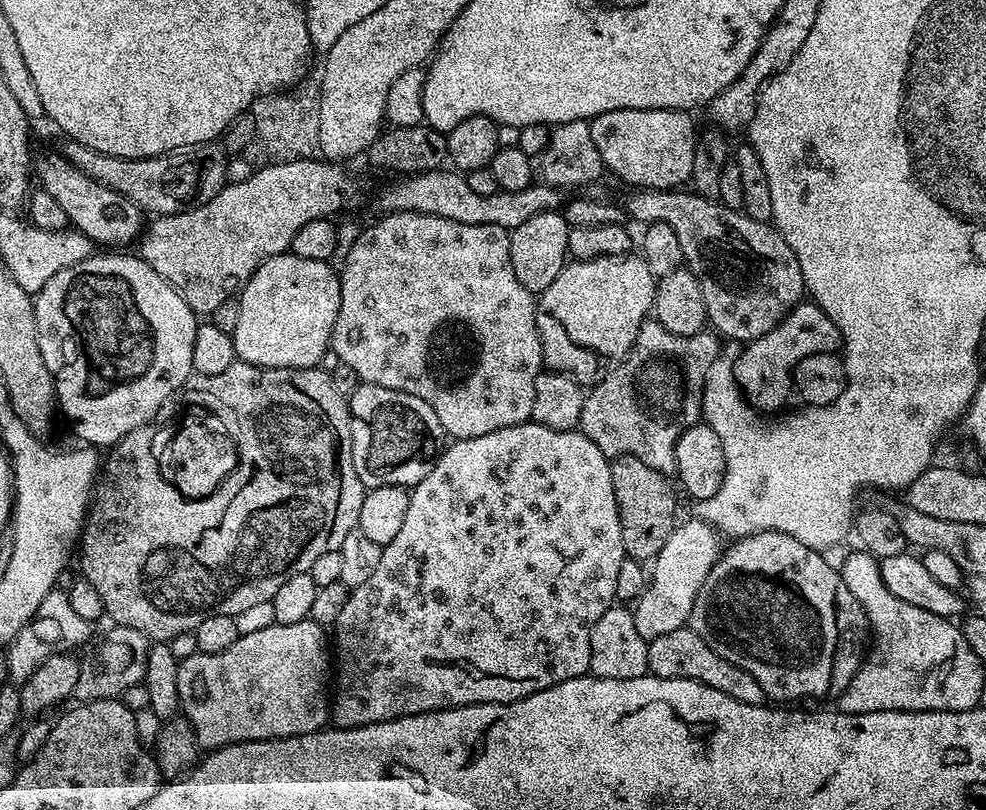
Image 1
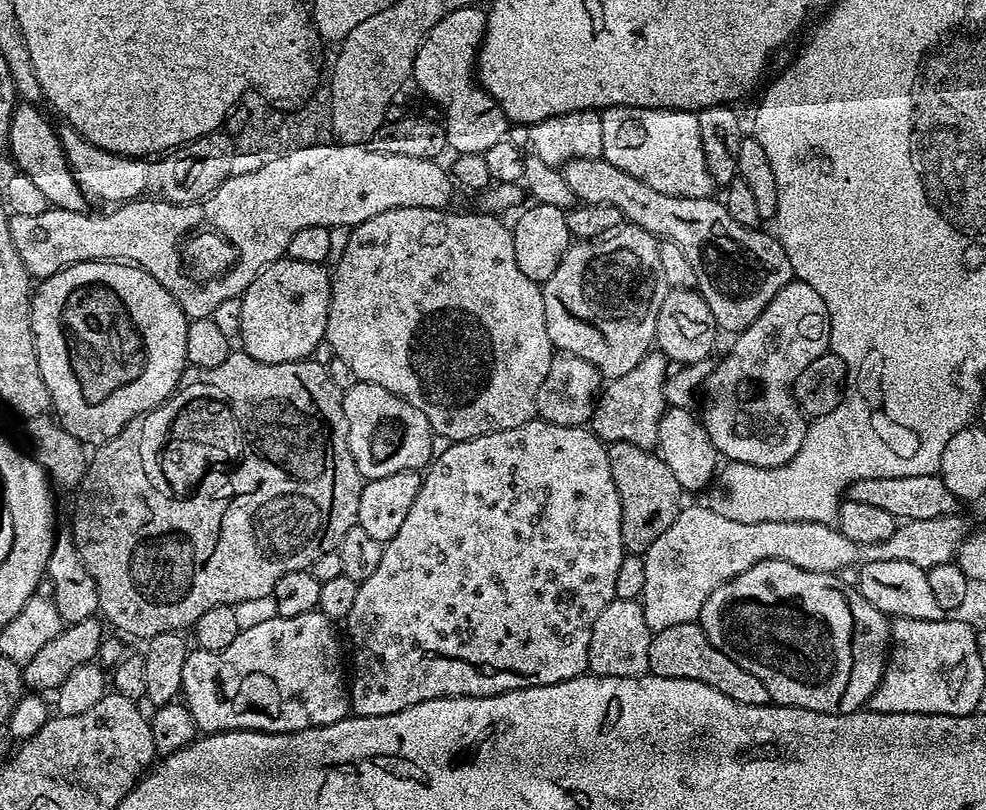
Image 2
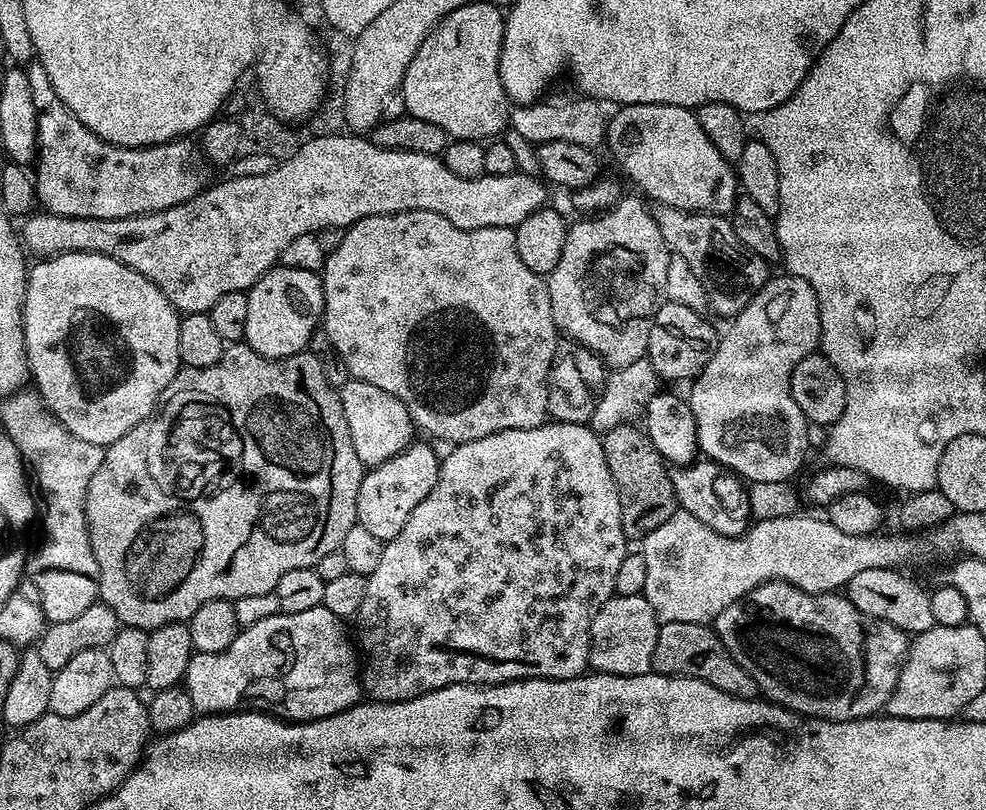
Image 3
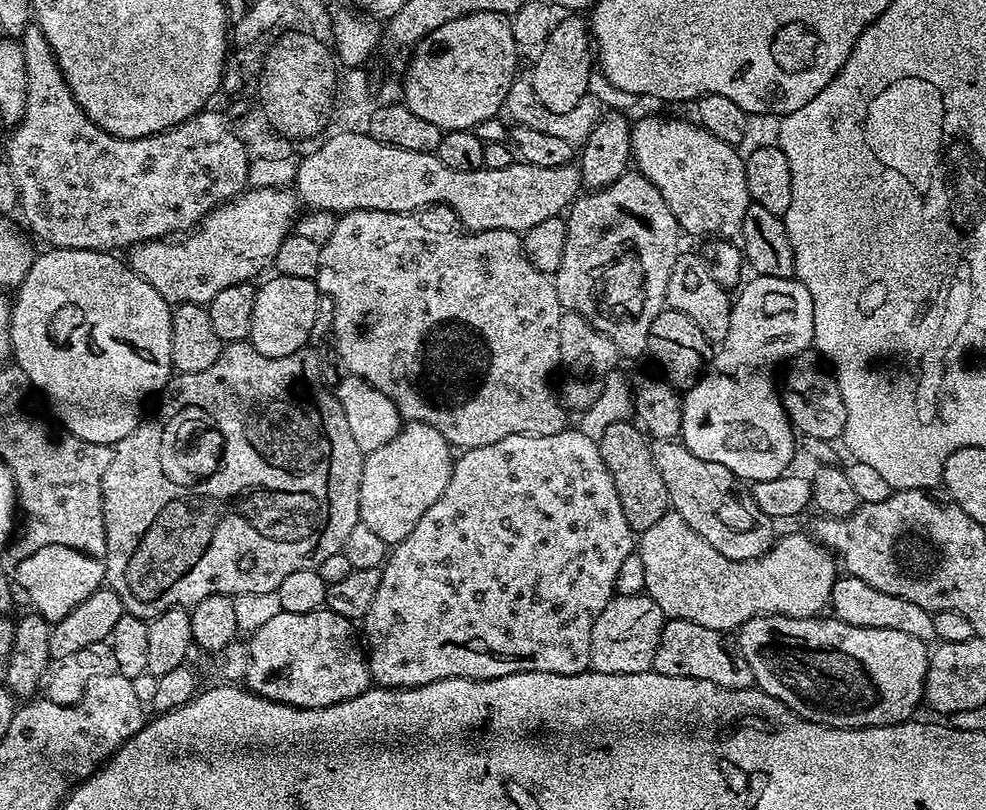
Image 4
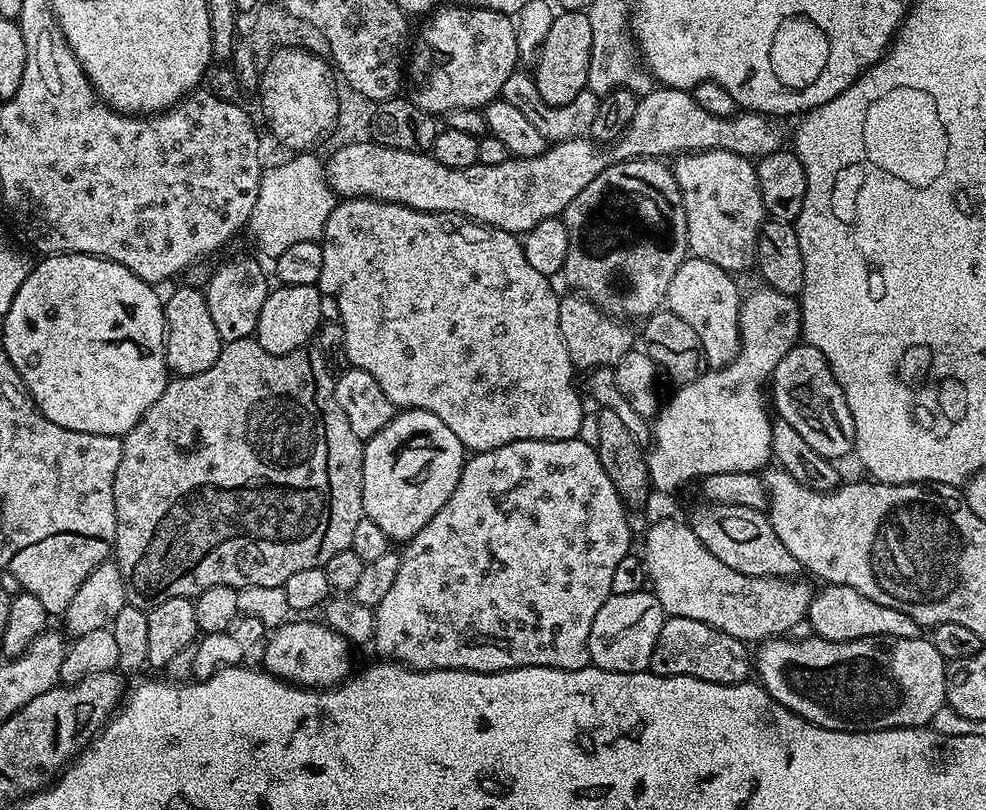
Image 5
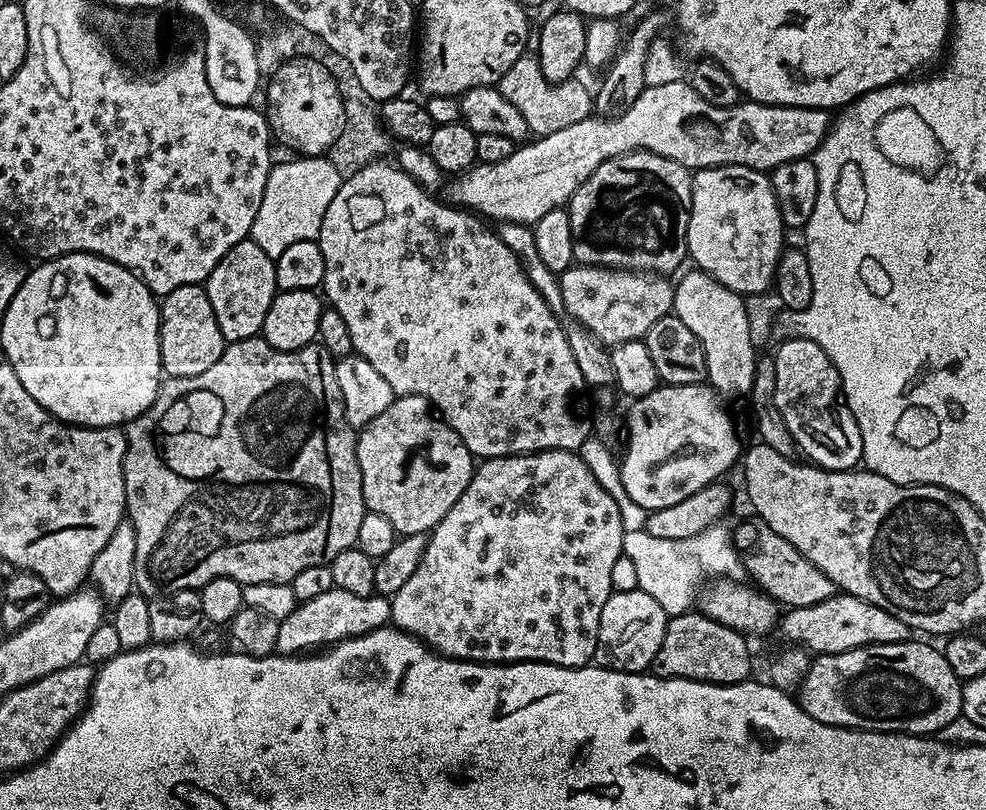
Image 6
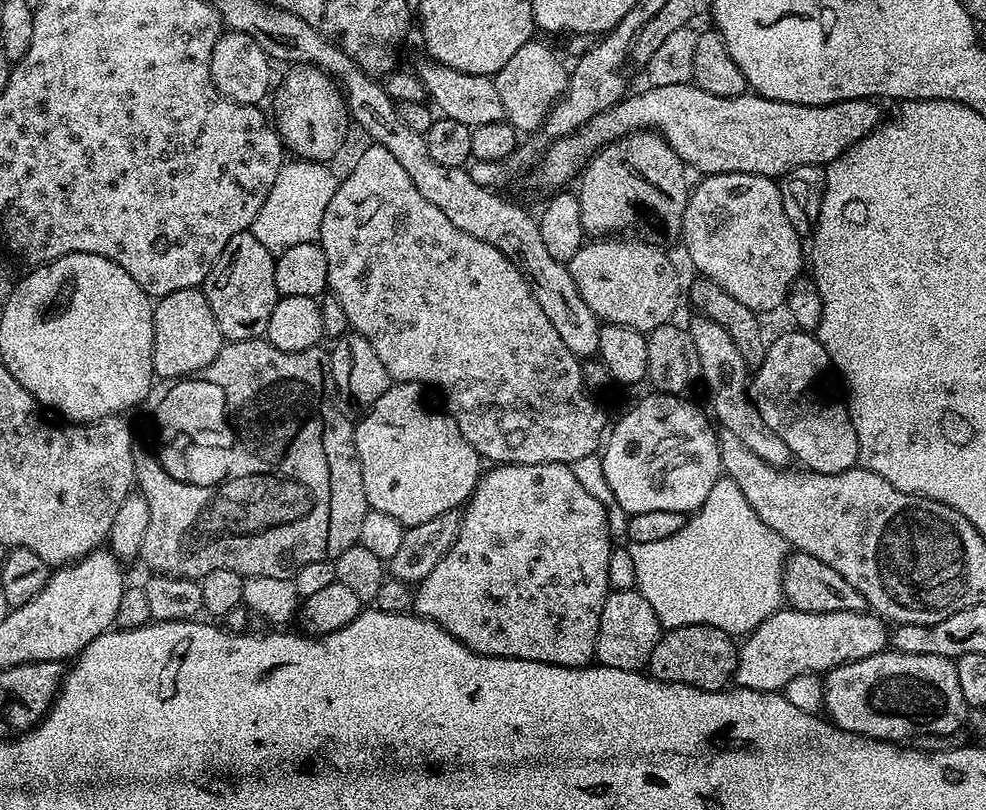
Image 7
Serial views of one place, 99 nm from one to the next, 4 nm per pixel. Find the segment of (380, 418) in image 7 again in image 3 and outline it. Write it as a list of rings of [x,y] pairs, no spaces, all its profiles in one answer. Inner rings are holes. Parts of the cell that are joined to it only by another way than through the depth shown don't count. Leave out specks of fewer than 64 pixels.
[[[413,442],[407,448],[394,454],[386,462],[376,468],[367,469],[362,478],[362,486],[358,490],[358,506],[356,507],[356,522],[366,526],[370,534],[378,539],[388,541],[406,526],[414,506],[434,490],[434,482],[438,482],[438,470],[441,457],[428,444]]]

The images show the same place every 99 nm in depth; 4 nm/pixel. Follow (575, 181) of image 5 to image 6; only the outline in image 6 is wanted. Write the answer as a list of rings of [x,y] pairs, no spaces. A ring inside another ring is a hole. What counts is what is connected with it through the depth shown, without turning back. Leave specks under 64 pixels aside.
[[[687,79],[679,80],[678,82],[666,82],[662,86],[646,86],[642,90],[642,94],[638,94],[637,100],[622,114],[617,116],[590,115],[582,122],[574,122],[574,126],[566,126],[566,130],[554,130],[554,134],[538,136],[531,142],[521,143],[514,150],[514,154],[510,154],[510,158],[505,158],[502,162],[476,164],[469,168],[467,172],[459,173],[453,179],[456,181],[448,188],[449,197],[447,196],[447,199],[453,205],[469,210],[481,218],[487,218],[489,221],[518,222],[519,224],[531,226],[538,222],[538,218],[544,217],[545,214],[550,214],[550,210],[565,207],[568,199],[578,190],[578,186],[582,186],[582,182],[586,182],[586,178],[590,178],[590,174],[594,174],[594,170],[598,170],[598,166],[602,166],[602,162],[610,162],[610,158],[618,158],[627,152],[653,152],[662,158],[670,158],[690,170],[713,168],[714,166],[746,166],[759,172],[771,173],[772,169],[782,166],[782,162],[794,162],[795,160],[811,157],[815,153],[816,147],[824,141],[824,136],[828,133],[829,127],[829,113],[822,108],[791,108],[790,106],[778,106],[777,104],[754,104],[751,102],[741,102],[734,106],[710,106],[710,102],[706,102],[706,98],[698,98],[698,94],[692,88],[692,85],[688,83]]]

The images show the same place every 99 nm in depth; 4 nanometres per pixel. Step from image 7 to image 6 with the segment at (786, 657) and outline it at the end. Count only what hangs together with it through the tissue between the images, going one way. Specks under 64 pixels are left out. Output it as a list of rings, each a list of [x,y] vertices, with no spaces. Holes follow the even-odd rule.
[[[837,594],[818,602],[814,606],[802,606],[801,608],[787,609],[778,621],[778,632],[788,639],[787,643],[792,646],[799,646],[807,649],[812,654],[825,656],[826,654],[842,654],[846,650],[854,650],[871,644],[893,644],[909,639],[910,629],[902,618],[894,618],[882,606],[874,606],[857,596]]]

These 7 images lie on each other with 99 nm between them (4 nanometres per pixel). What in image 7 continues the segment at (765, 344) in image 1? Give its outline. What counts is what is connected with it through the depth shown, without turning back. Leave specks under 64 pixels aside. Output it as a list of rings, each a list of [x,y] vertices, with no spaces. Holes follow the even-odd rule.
[[[657,391],[651,395],[642,397],[617,424],[615,421],[611,425],[600,456],[606,483],[618,505],[629,514],[646,514],[650,510],[691,514],[706,502],[722,472],[720,447],[716,441],[717,429],[709,413],[703,407],[700,409],[698,405],[684,400],[688,398],[683,395]]]

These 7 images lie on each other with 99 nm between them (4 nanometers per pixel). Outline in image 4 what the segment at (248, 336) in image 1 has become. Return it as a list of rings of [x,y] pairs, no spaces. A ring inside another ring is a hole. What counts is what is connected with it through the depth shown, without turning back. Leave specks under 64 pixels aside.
[[[272,274],[264,285],[261,283],[256,289],[250,337],[254,350],[258,350],[258,354],[266,354],[266,358],[286,358],[286,354],[302,350],[316,328],[320,300],[322,293],[316,287],[315,280]]]

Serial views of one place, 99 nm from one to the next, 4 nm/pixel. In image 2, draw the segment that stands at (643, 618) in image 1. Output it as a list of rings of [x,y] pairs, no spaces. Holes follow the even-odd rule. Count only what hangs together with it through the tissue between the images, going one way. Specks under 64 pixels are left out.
[[[684,506],[678,518],[674,518],[670,530],[658,534],[658,538],[654,538],[652,545],[642,553],[646,562],[646,586],[640,605],[646,614],[646,626],[655,634],[670,626],[699,621],[706,598],[710,598],[718,586],[763,560],[785,560],[802,570],[833,574],[843,573],[843,568],[866,560],[914,562],[914,566],[927,570],[949,563],[969,531],[970,525],[960,514],[909,520],[901,523],[890,538],[861,548],[829,524],[734,522],[734,518],[726,518],[712,506]]]

